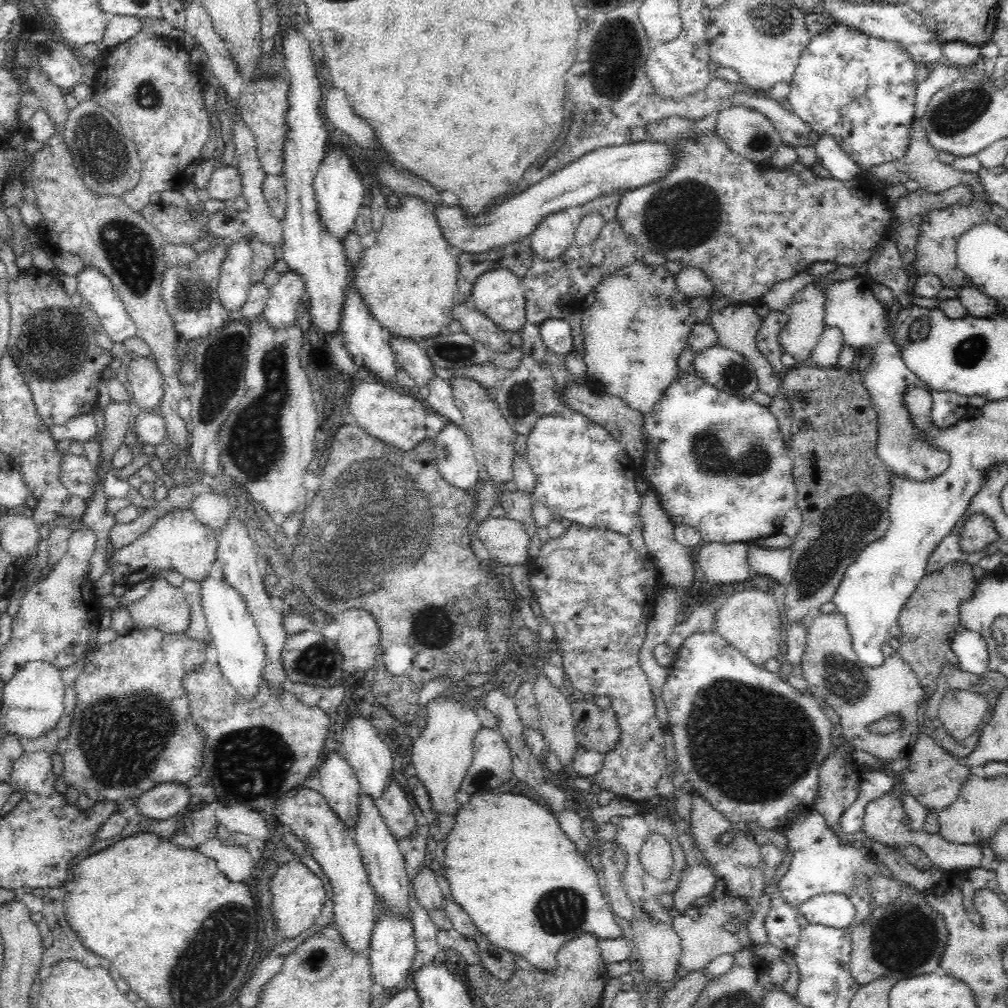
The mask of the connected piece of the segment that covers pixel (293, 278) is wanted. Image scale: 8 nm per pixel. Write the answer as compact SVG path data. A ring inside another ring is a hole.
M293 270L281 274L277 284L269 288L269 297L260 314L272 328L285 328L296 323L298 302L306 295L303 280Z

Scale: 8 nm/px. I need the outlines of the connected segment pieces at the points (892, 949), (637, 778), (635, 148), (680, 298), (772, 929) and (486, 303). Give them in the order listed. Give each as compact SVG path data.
M899 883L895 903L887 907L873 906L869 918L854 927L849 966L858 985L866 986L883 977L901 982L939 969L948 945L948 927L942 913L930 906L927 895L908 883Z
M572 523L570 528L562 534L560 538L548 539L539 549L538 556L528 562L530 589L538 605L540 605L544 618L553 626L555 632L555 642L558 646L557 650L562 657L562 668L566 678L575 693L580 697L591 699L595 696L608 696L611 701L611 709L616 713L616 718L620 727L620 741L616 744L614 750L604 754L604 764L602 770L592 776L592 782L596 791L607 790L614 792L616 797L626 798L635 803L646 806L650 802L654 802L658 798L656 784L660 780L661 775L667 768L667 758L665 757L665 728L659 721L655 711L655 698L652 694L652 689L646 676L646 673L639 665L639 652L642 643L647 635L647 624L650 620L650 615L656 603L656 598L660 594L660 586L657 583L657 568L648 560L636 553L636 550L630 545L628 537L620 535L609 529L586 528L584 526Z
M647 140L607 146L583 154L554 174L522 190L520 194L489 208L482 225L468 227L467 215L459 206L452 207L442 203L432 209L449 246L468 253L493 252L496 247L510 245L519 238L530 235L538 223L549 214L566 211L572 206L582 206L597 196L652 184L664 178L668 170L672 170L674 162L674 144Z
M644 261L626 265L625 267L618 269L613 275L608 275L603 281L599 282L599 285L595 286L592 293L595 296L594 302L588 306L584 305L581 314L582 345L584 345L582 357L584 363L586 363L587 387L621 398L630 406L630 408L637 410L642 414L652 412L652 407L659 401L659 398L664 394L664 391L678 378L681 371L678 370L676 360L678 360L678 356L682 354L682 350L689 346L688 334L690 334L690 330L692 330L692 325L699 322L697 321L694 312L692 312L692 308L690 308L691 298L680 292L676 285L676 275L674 273L670 273L663 265L654 268L650 267L650 265L646 265Z
M777 884L766 886L763 893L769 894L771 901L764 922L769 943L780 949L782 953L793 954L800 940L800 925L796 918L798 911L781 897Z
M493 268L473 284L470 302L509 335L524 326L525 292L513 271Z

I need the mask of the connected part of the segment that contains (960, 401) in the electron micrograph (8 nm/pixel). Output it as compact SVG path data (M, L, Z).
M930 388L928 391L931 394L931 423L944 433L952 431L970 407L968 397L952 391L942 392Z

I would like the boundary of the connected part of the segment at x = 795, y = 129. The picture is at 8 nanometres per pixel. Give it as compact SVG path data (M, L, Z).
M740 92L730 94L727 102L732 105L744 105L749 110L764 114L771 120L784 144L792 147L814 147L819 139L820 134L812 129L812 126L803 122L783 102L776 99Z

